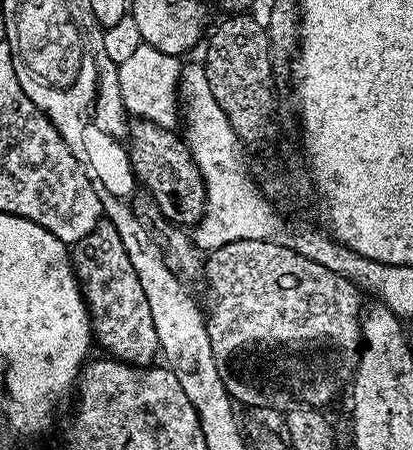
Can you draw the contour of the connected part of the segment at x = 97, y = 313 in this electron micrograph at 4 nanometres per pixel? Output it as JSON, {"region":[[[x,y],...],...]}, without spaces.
{"region":[[[108,223],[96,225],[72,246],[71,260],[85,306],[89,309],[91,333],[96,344],[98,341],[114,361],[138,367],[152,366],[161,352],[159,335],[155,335],[151,306],[147,303],[147,295],[143,295],[143,286],[139,284],[139,275],[135,275],[135,267],[131,267],[127,247],[123,247],[123,239],[119,239],[119,231]]]}

